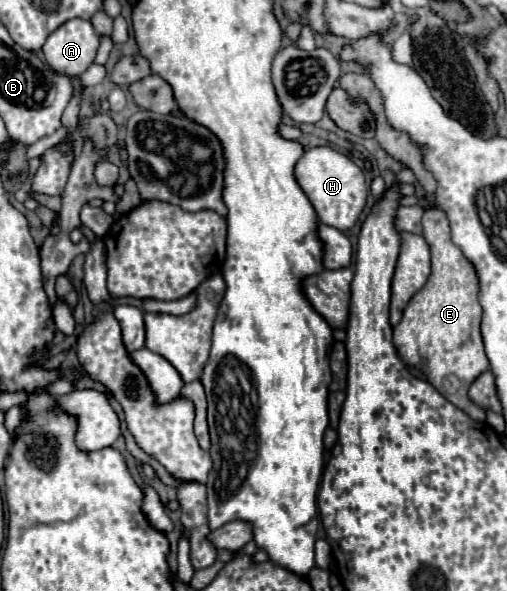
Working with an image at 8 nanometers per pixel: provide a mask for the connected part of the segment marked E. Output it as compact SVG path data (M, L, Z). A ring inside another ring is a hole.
M429 209L423 213L423 237L431 249L431 275L429 275L427 283L423 285L423 289L417 291L415 297L407 303L399 325L393 327L393 343L405 365L419 369L427 377L427 381L431 385L435 385L435 389L439 389L439 393L443 393L443 397L447 397L455 407L463 409L473 421L483 423L485 411L481 407L475 407L475 403L467 397L471 383L489 369L489 359L485 355L481 331L479 331L481 305L477 301L477 275L475 275L473 265L451 243L451 229L449 229L447 217L441 209ZM451 379L459 381L457 389L455 389L455 383L449 383Z

